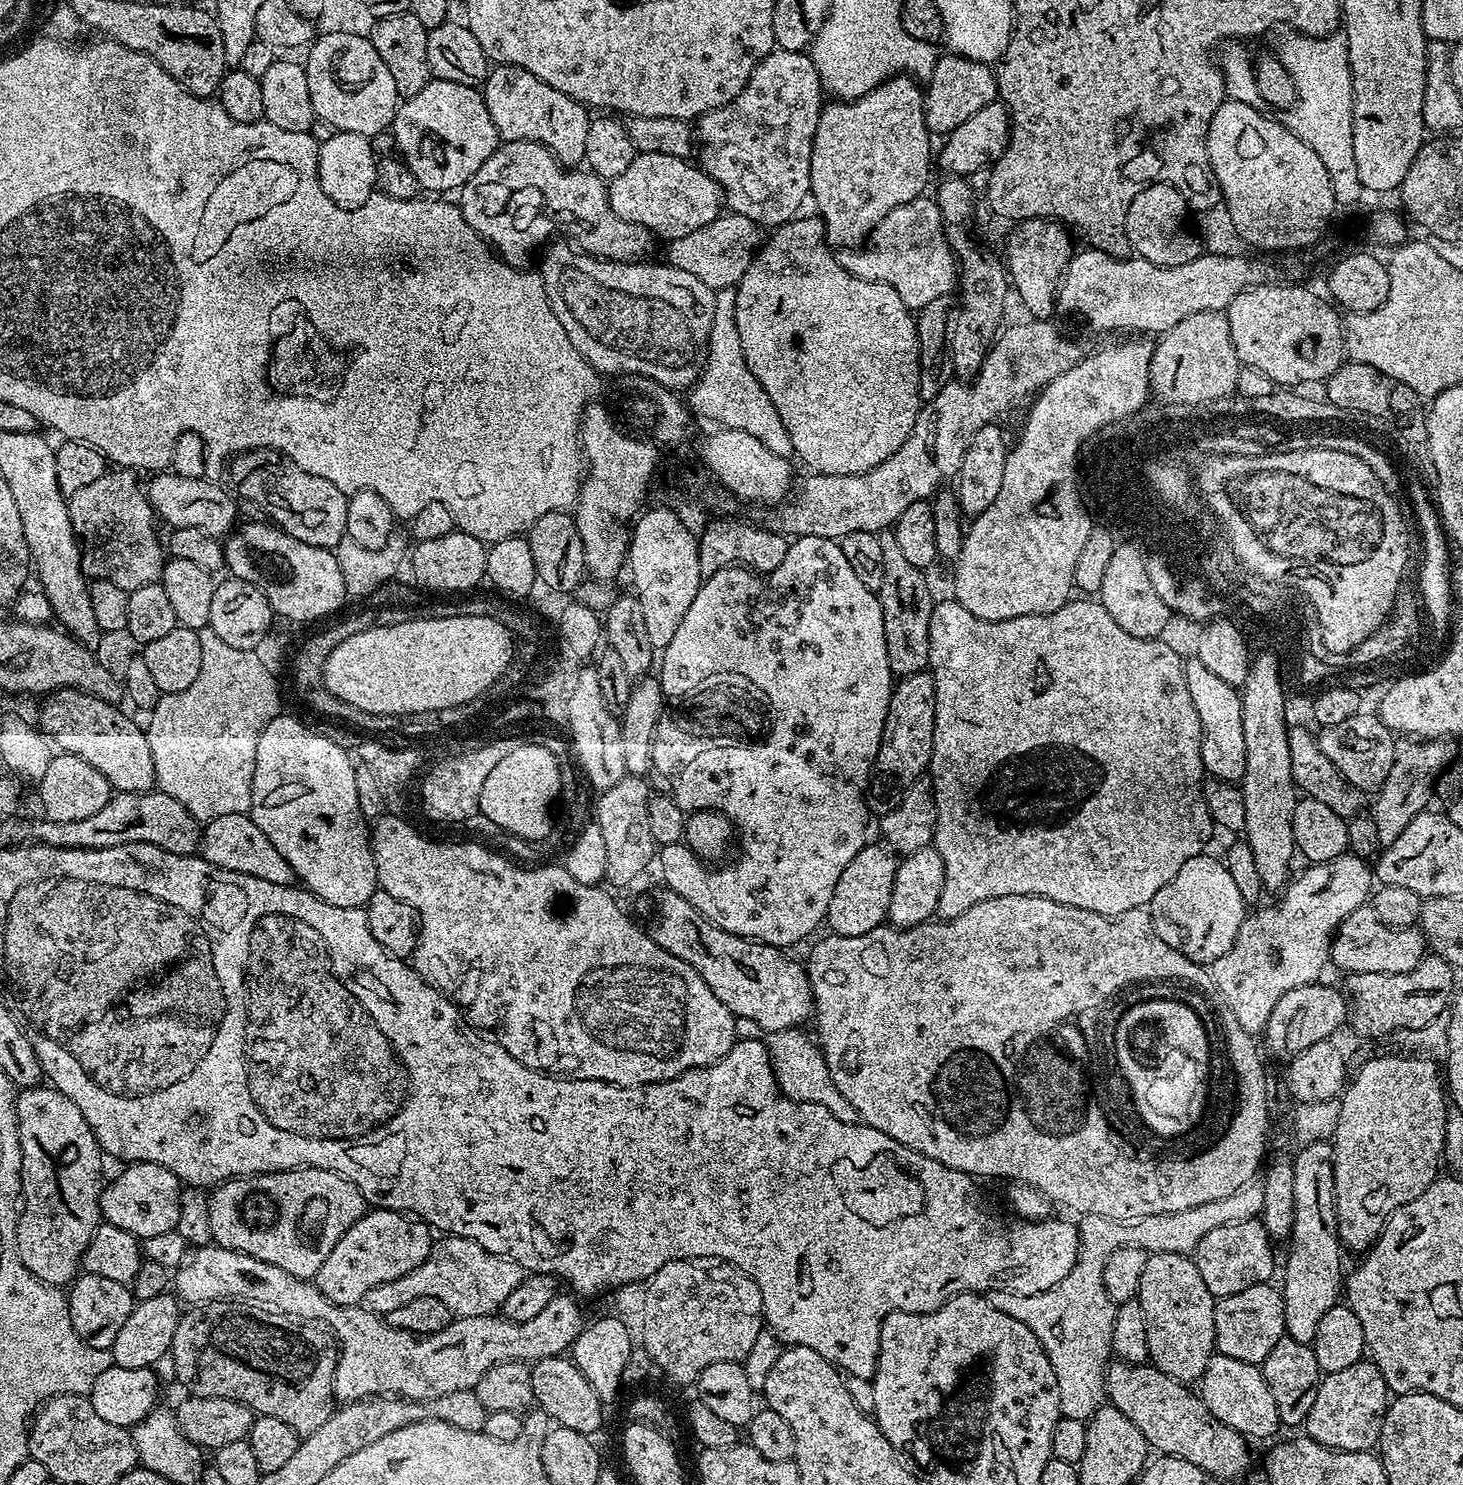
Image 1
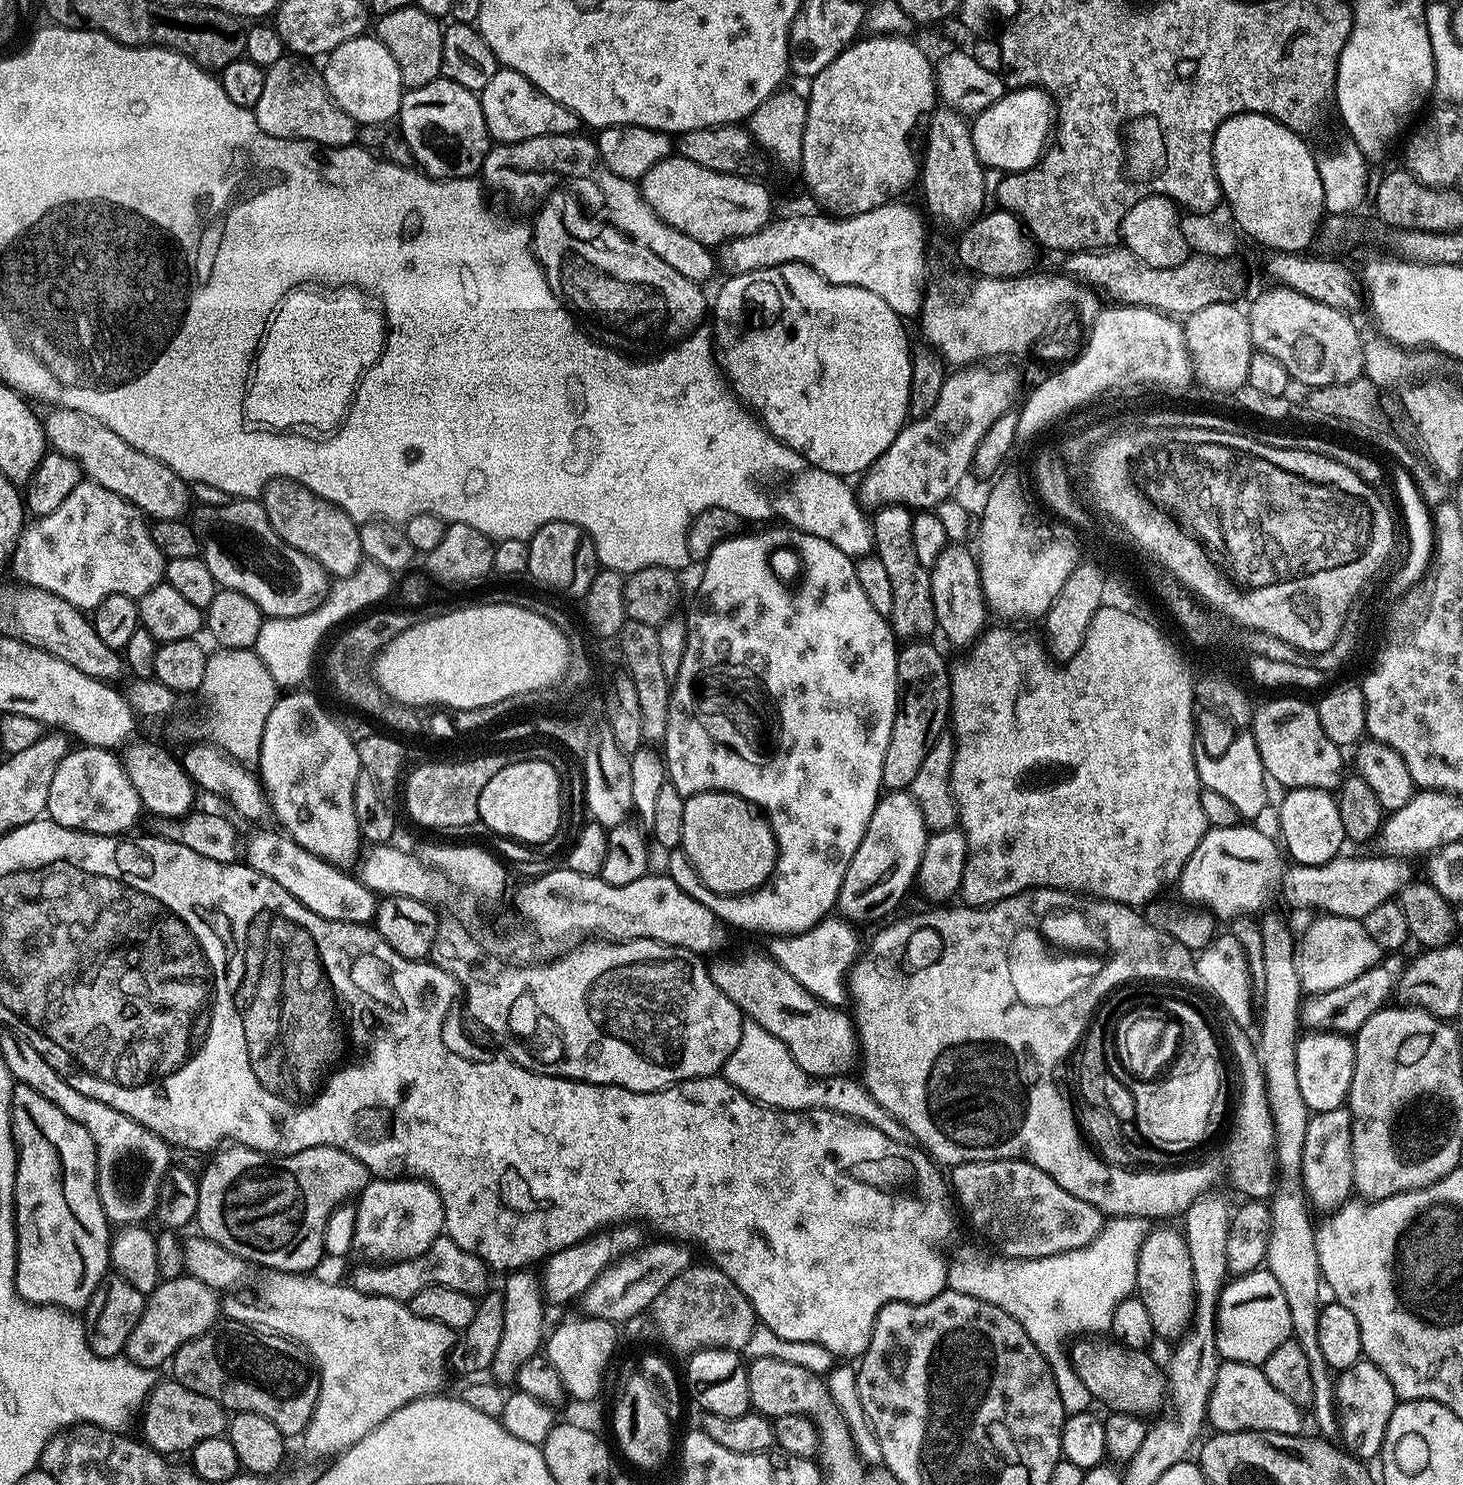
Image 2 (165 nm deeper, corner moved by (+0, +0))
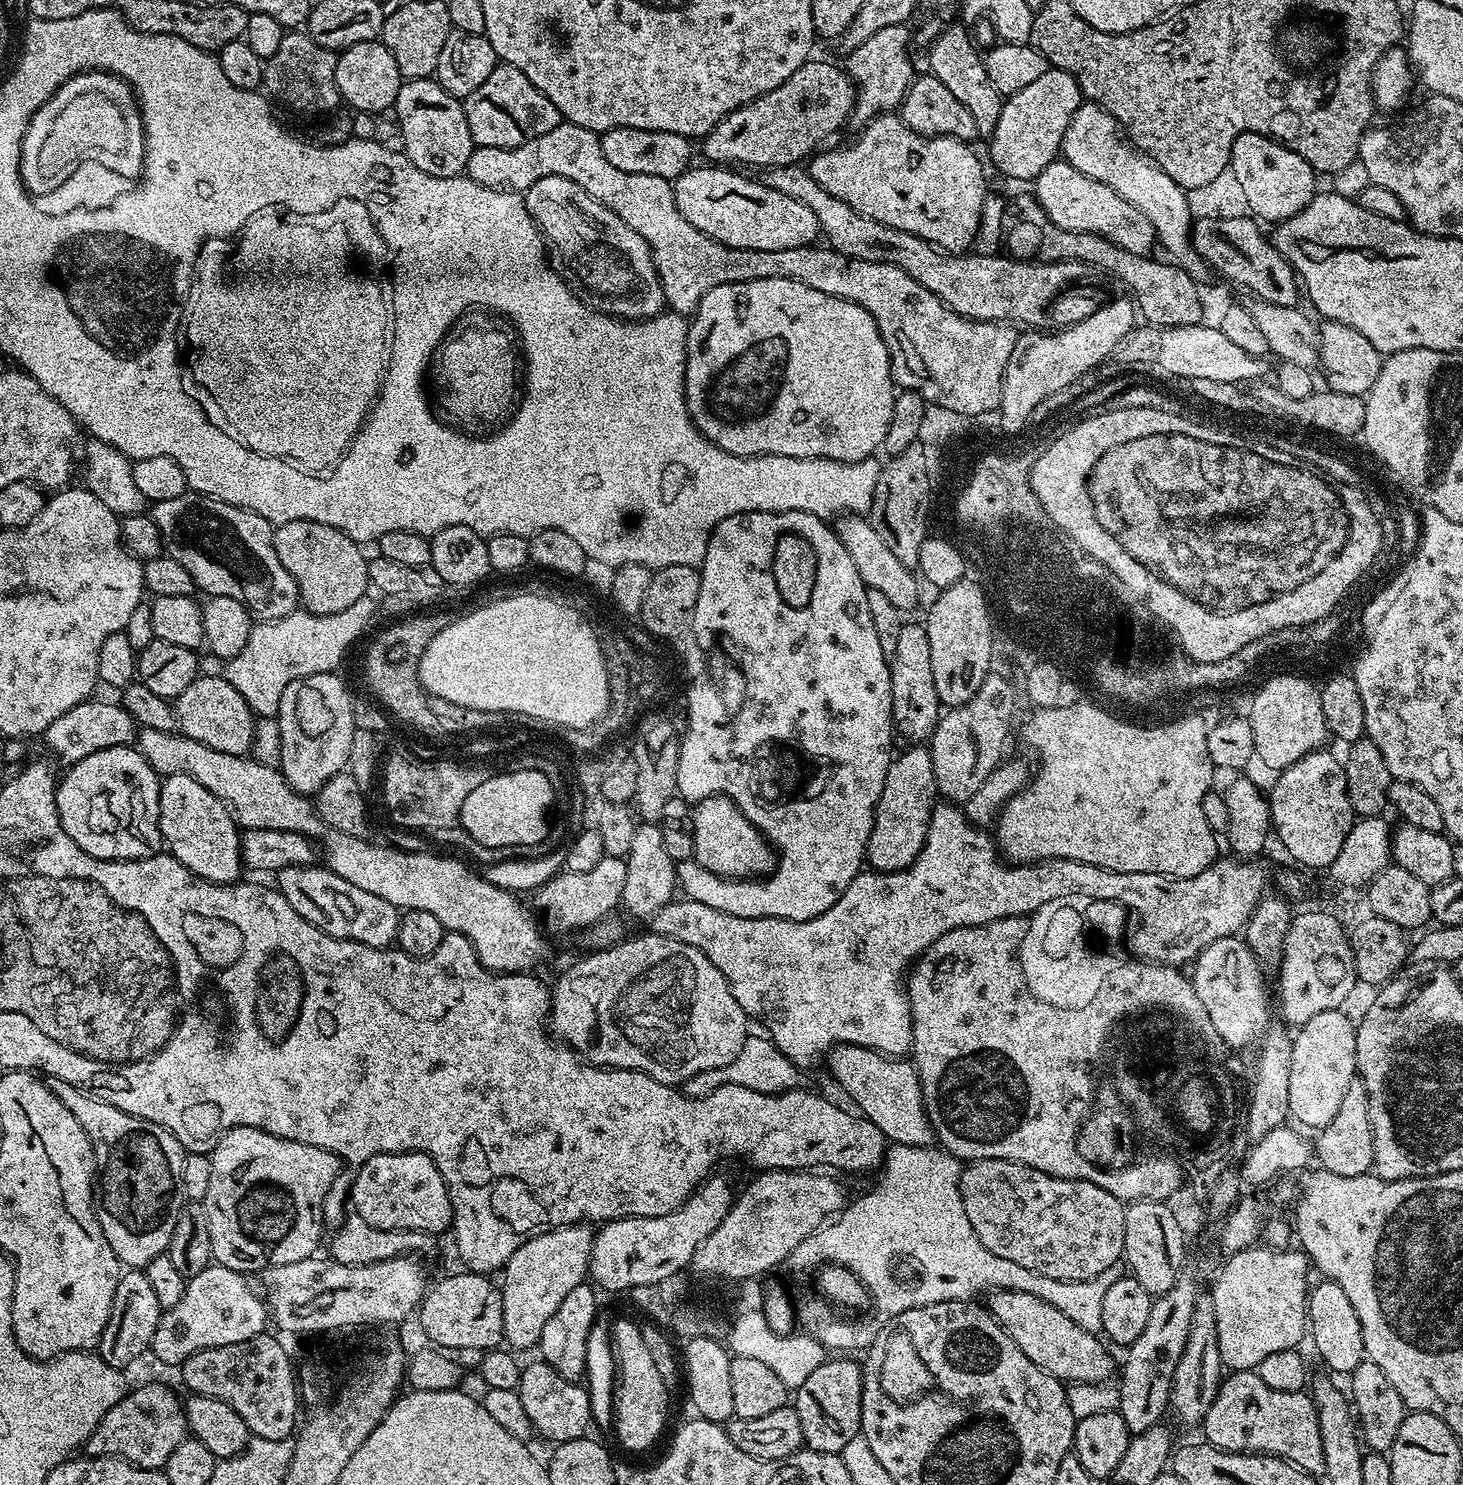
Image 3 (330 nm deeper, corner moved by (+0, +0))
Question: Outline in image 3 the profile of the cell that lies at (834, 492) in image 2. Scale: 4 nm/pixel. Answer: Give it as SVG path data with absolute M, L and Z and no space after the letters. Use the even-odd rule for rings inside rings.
M841 514L835 517L834 531L836 537L842 542L842 546L846 546L846 554L850 554L854 567L857 568L862 582L868 589L879 590L901 610L908 610L919 602L921 581L918 579L917 573L911 568L902 566L902 562L898 562L898 558L890 550L890 546L886 546L886 542L882 542L882 534L878 534L871 519L860 514Z

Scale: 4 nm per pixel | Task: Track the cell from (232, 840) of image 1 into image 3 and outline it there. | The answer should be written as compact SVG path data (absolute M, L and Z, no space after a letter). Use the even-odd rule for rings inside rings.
M299 864L286 866L275 873L275 887L284 895L286 902L314 926L326 934L343 940L357 940L371 948L390 948L396 944L401 913L386 898L369 894L359 886L338 878L326 866Z

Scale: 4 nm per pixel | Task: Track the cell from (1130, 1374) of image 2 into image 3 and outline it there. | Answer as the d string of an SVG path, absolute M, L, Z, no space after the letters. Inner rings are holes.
M998 1288L987 1293L986 1307L1002 1330L1018 1342L1018 1350L1022 1350L1034 1366L1046 1370L1046 1374L1068 1384L1102 1384L1113 1379L1118 1364L1108 1353L1109 1345L1093 1329L1066 1318L1066 1314L1050 1306L1050 1302L1034 1294Z

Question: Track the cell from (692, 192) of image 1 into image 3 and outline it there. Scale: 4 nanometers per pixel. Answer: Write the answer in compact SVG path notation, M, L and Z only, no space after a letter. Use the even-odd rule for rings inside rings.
M724 166L696 167L689 167L681 174L672 189L682 218L686 218L690 226L702 230L702 234L728 248L746 250L794 250L803 244L817 243L821 235L818 218L814 218L814 210L802 206L798 198L786 198L786 194L766 187L759 179L747 180L736 173L739 171Z

